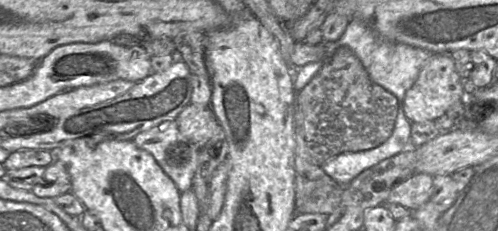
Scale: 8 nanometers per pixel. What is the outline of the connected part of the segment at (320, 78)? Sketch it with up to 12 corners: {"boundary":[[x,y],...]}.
{"boundary":[[347,46],[296,94],[318,165],[392,134],[398,99]]}

